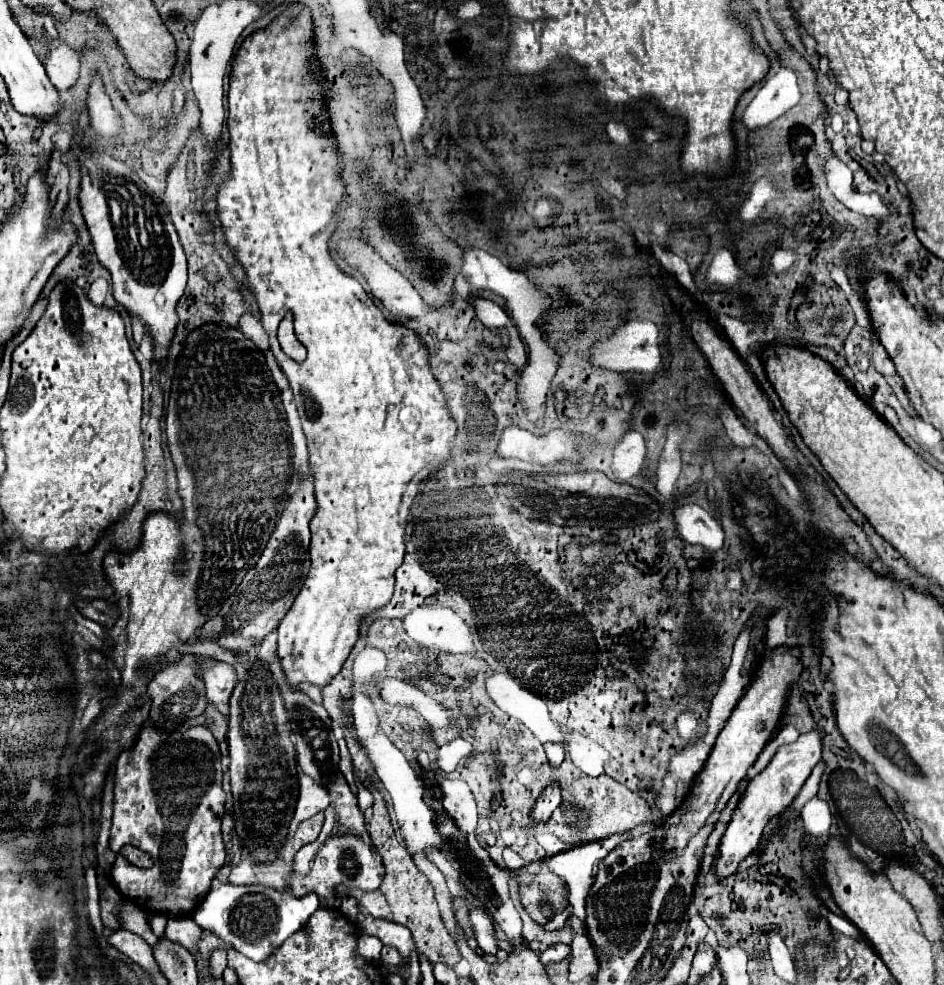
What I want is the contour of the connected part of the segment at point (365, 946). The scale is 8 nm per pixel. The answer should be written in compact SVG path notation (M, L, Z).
M361 934L359 936L359 946L357 946L357 954L365 956L365 960L371 960L371 962L377 962L379 960L379 952L383 948L383 942L375 936L367 936L367 934Z

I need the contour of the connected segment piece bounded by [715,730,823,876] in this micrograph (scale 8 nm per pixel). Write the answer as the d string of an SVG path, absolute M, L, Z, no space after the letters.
M813 730L809 734L801 734L793 744L783 744L777 748L775 756L771 758L767 768L749 782L745 794L741 796L741 800L727 824L727 830L721 836L719 854L717 854L717 868L715 868L717 876L731 876L731 872L735 872L739 862L745 860L757 848L763 828L767 826L767 822L773 816L781 814L795 800L801 786L809 778L811 770L821 760L821 750L823 750L823 744L821 744L819 730Z

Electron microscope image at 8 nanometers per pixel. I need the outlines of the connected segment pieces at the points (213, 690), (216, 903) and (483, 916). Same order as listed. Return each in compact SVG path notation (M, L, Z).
M219 662L213 668L203 670L201 678L205 682L205 694L211 704L229 702L229 696L237 684L237 672L233 666Z
M223 884L221 888L207 894L193 920L203 930L215 932L223 942L227 942L247 958L263 962L275 948L279 948L291 934L295 934L313 916L315 910L319 910L319 898L315 894L293 898L287 892L279 892L267 886Z
M473 908L471 924L475 928L475 938L479 942L479 948L483 948L485 954L495 954L497 952L497 938L493 932L491 914L483 908Z

